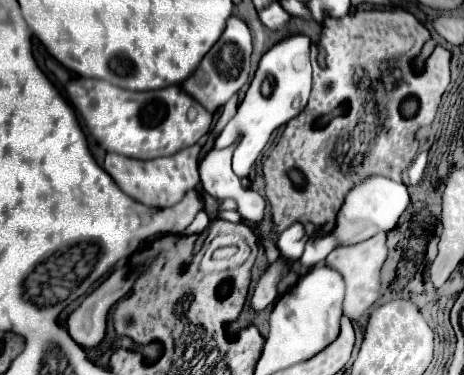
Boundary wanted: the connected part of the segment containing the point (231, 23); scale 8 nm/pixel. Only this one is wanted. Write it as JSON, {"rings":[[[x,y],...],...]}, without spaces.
{"rings":[[[230,16],[224,34],[220,40],[212,46],[212,50],[204,56],[198,70],[182,82],[182,88],[196,98],[206,110],[216,112],[220,106],[224,106],[250,78],[250,56],[252,56],[252,36],[248,26],[238,18]]]}

